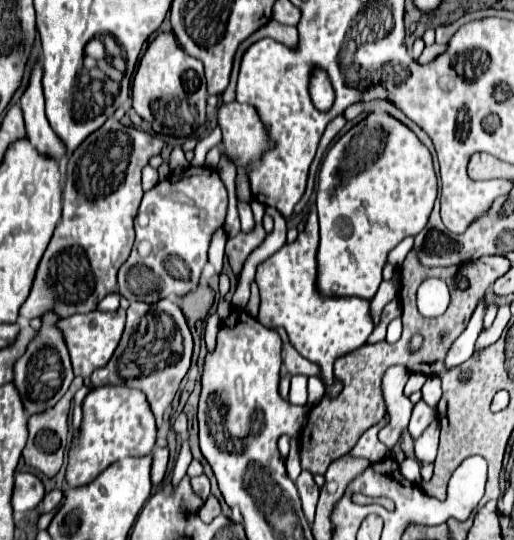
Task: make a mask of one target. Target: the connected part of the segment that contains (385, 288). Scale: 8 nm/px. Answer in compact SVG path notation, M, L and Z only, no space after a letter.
M384 281L384 283L380 285L380 289L378 289L376 297L372 299L372 309L370 309L370 313L372 313L374 327L376 327L376 325L378 325L378 321L380 321L380 315L382 315L384 305L386 305L392 297L394 297L394 283L392 283L392 281Z

